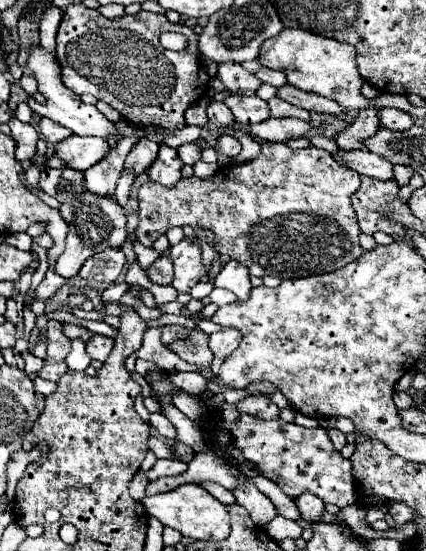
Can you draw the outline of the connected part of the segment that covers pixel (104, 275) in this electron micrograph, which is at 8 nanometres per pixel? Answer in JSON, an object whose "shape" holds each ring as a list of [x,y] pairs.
{"shape":[[[107,248],[107,250],[91,256],[79,270],[79,276],[89,282],[113,282],[123,272],[123,266],[125,266],[123,250]]]}

